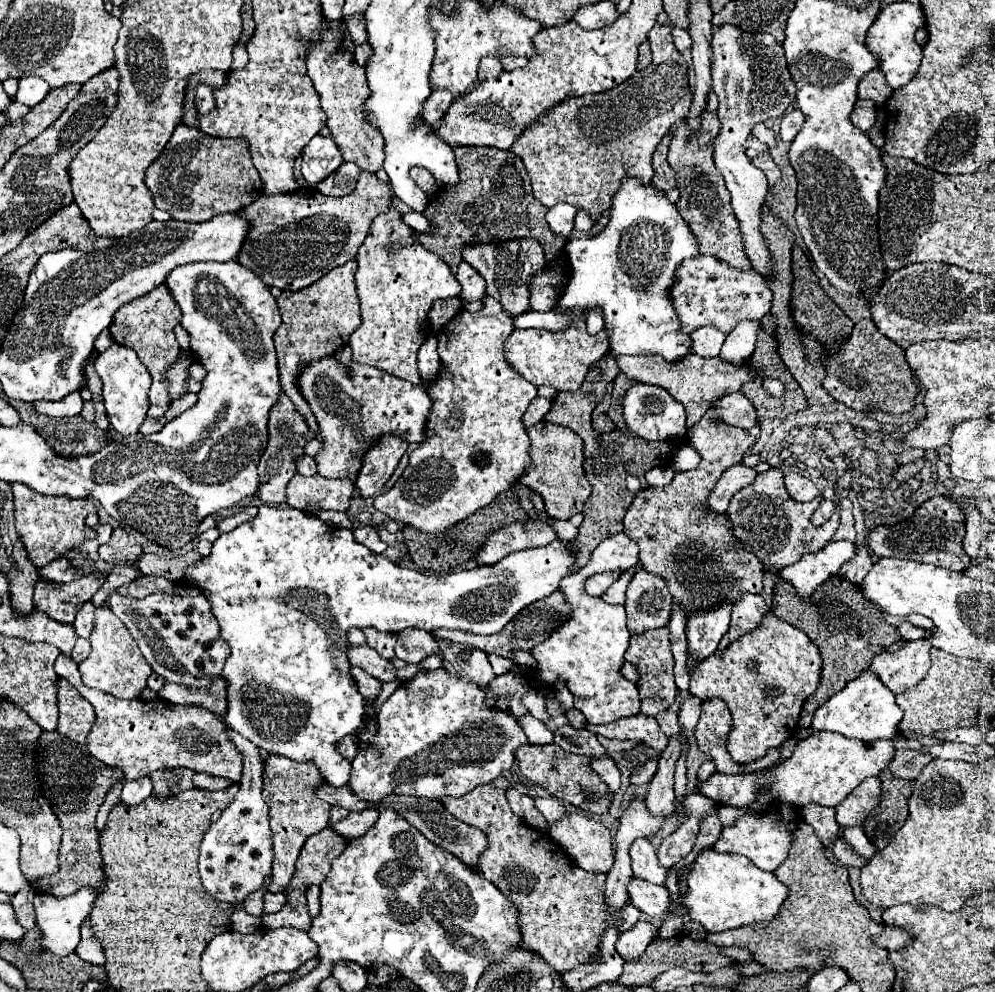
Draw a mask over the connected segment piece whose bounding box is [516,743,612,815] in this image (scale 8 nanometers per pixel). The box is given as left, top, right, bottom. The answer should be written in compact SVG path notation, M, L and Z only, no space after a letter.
M555 743L545 745L524 745L516 751L516 759L518 759L518 767L520 773L540 785L542 789L546 789L552 797L560 797L572 805L576 805L578 809L586 811L586 813L608 813L610 803L612 803L612 793L608 789L606 783L602 783L602 779L588 767L588 757L582 755L574 755L568 753L564 749L560 749Z

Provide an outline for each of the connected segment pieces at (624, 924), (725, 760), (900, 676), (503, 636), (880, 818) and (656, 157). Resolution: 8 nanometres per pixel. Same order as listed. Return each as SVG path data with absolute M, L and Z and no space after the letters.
M626 905L620 915L622 915L622 921L620 921L618 927L620 927L620 931L628 931L628 929L632 929L636 925L636 921L640 917L640 911L634 905Z
M708 699L702 703L696 741L704 753L710 755L716 770L721 773L746 773L746 765L738 765L726 748L728 731L732 727L732 717L728 707L720 699Z
M928 639L908 641L898 653L876 655L870 671L878 673L892 693L902 693L926 677L930 669L930 649L932 643Z
M558 589L554 591L550 597L540 599L532 605L528 605L526 609L522 609L522 613L518 613L518 617L514 617L514 621L510 621L510 625L506 625L506 629L502 629L502 633L496 635L472 635L472 633L464 633L464 631L448 631L448 629L436 629L434 635L456 641L456 643L466 643L472 647L478 647L486 653L496 653L500 657L512 659L514 651L524 649L524 651L532 651L534 645L540 645L540 641L546 641L546 637L550 637L550 633L554 629L558 629L558 625L562 625L566 619L570 617L570 605L564 597L564 593Z
M888 769L880 773L880 781L880 801L864 821L864 833L876 851L882 851L900 825L904 825L908 815L908 797L912 793L912 781L898 779Z
M664 135L662 141L658 143L654 155L652 155L652 167L654 167L654 185L662 191L670 191L676 187L676 181L674 181L674 171L672 167L668 165L666 161L666 153L668 153L668 143L670 143L672 135Z

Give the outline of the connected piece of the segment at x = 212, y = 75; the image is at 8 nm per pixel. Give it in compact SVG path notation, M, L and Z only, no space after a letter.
M202 71L202 73L196 73L190 77L190 83L188 83L188 93L186 93L186 105L188 109L194 105L194 93L198 89L198 85L208 85L212 89L222 89L222 85L226 85L226 73L220 73L220 71Z

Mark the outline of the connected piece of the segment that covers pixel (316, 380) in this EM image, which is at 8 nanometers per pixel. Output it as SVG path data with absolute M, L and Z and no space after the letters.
M324 357L304 367L298 385L318 419L322 451L314 459L322 477L356 479L362 455L382 433L398 433L410 443L422 443L426 439L426 417L432 401L422 385L408 385L394 375L360 363L350 363L348 375L348 367L338 363L336 357Z

